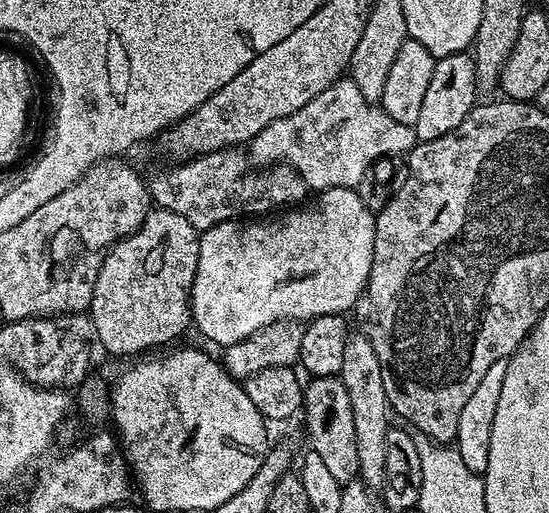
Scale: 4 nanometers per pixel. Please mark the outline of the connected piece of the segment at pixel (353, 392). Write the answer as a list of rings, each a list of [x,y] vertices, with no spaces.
[[[362,331],[348,332],[338,378],[345,383],[345,395],[349,395],[349,407],[353,407],[353,431],[357,434],[359,477],[368,489],[382,490],[385,475],[385,439],[389,428],[387,416],[390,418],[393,410],[385,395],[381,359],[377,359],[373,343],[369,343],[369,339]]]

